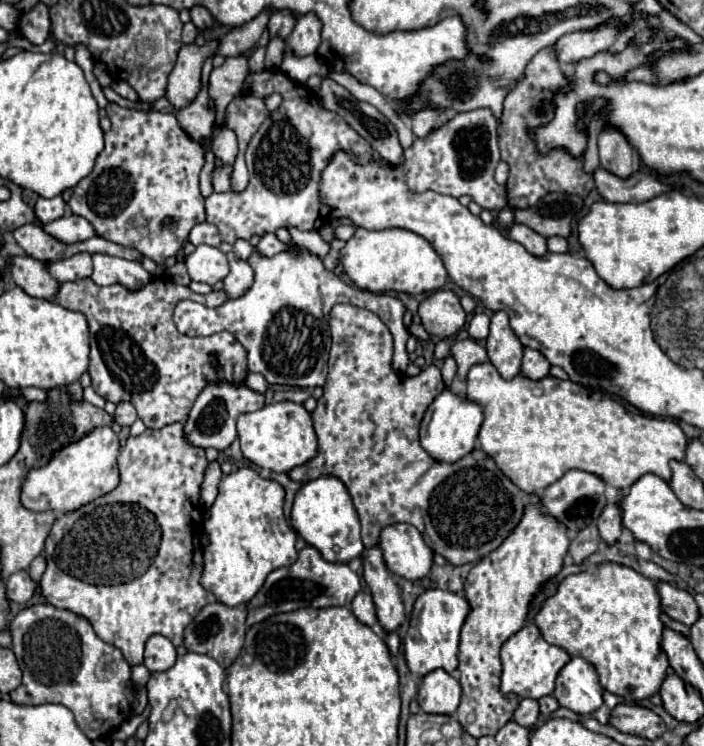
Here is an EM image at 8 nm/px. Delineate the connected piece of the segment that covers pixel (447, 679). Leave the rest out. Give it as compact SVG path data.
M436 669L422 679L418 691L418 703L422 711L434 715L454 715L462 697L458 679L448 675L444 669Z

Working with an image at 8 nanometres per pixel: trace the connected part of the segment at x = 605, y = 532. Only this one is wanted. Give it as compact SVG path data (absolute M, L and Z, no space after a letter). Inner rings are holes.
M614 503L614 505L608 505L600 519L598 519L598 533L600 533L600 539L606 543L606 545L612 545L618 541L620 533L622 533L622 525L620 525L620 505Z

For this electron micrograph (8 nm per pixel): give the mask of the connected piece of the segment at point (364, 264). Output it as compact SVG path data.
M358 229L354 237L346 241L346 247L340 251L340 263L346 275L360 289L372 293L396 291L418 295L440 289L448 279L440 255L432 249L432 245L424 237L408 229L382 229L382 231Z

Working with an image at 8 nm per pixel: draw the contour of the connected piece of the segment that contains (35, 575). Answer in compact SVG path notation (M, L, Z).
M36 557L36 559L32 561L28 573L30 573L32 579L38 583L38 581L42 579L42 575L44 575L44 569L46 569L46 561L44 561L44 557Z

